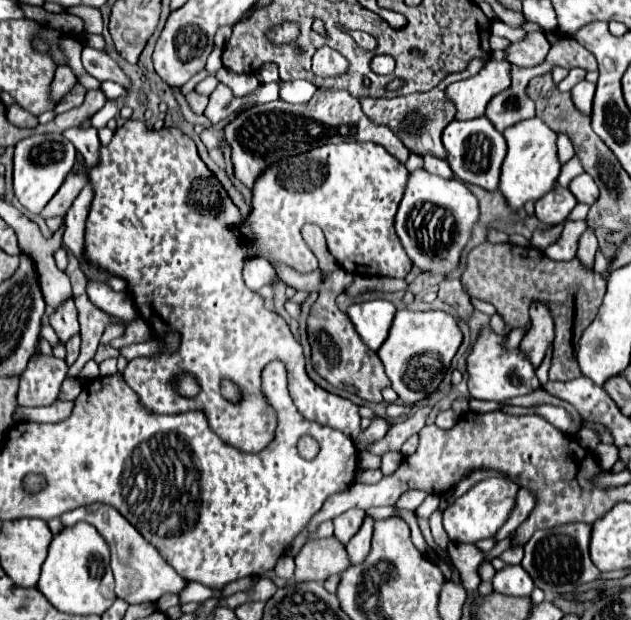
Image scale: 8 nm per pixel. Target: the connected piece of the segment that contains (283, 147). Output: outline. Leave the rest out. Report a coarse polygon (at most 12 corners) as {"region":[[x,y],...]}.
{"region":[[347,91],[271,101],[225,125],[249,191],[269,165],[327,143],[409,149]]}

